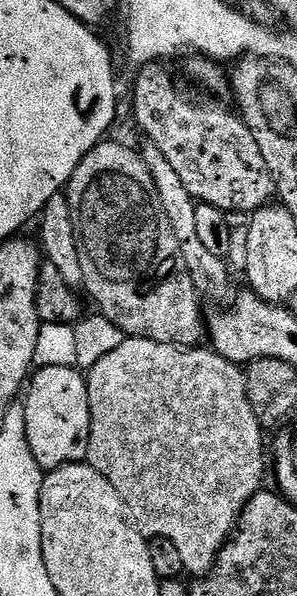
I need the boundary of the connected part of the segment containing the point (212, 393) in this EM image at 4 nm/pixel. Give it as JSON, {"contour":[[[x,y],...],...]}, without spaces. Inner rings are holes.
{"contour":[[[126,337],[118,349],[109,353],[96,363],[86,375],[88,385],[88,405],[90,406],[90,444],[86,459],[90,466],[96,469],[120,493],[120,497],[126,503],[127,512],[141,535],[150,539],[167,539],[176,545],[180,552],[180,558],[184,560],[184,572],[197,577],[207,575],[214,567],[216,557],[220,549],[234,532],[234,526],[238,524],[240,513],[244,505],[257,491],[263,490],[262,474],[268,471],[268,455],[262,452],[262,431],[264,425],[256,417],[252,409],[252,401],[248,401],[248,389],[246,388],[246,372],[239,364],[230,363],[224,357],[220,357],[217,351],[207,349],[205,346],[178,347],[174,343],[161,343],[151,339],[136,339]]]}

